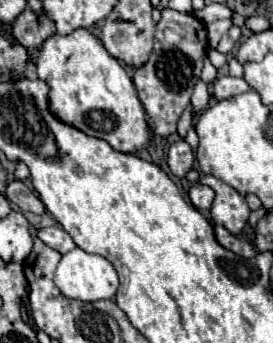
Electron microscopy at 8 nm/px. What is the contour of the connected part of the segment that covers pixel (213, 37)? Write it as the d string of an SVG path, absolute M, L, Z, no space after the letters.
M218 19L218 21L212 21L206 25L206 31L208 31L208 47L210 49L216 49L220 37L232 27L232 19Z

